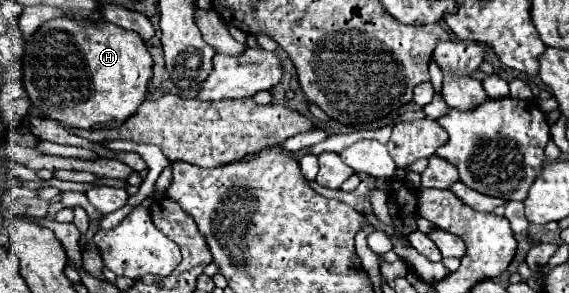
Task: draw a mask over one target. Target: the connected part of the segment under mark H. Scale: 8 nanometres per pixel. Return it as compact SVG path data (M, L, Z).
M68 16L44 22L24 46L24 88L32 106L74 128L116 128L144 102L152 58L144 40L106 20L86 26Z

